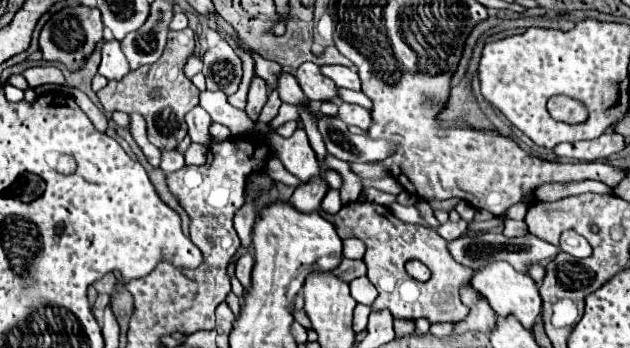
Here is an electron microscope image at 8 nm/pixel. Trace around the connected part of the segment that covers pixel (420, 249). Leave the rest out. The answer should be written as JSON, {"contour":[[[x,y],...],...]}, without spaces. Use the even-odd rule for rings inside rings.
{"contour":[[[349,203],[343,205],[339,213],[329,215],[325,211],[319,211],[327,221],[331,219],[337,225],[337,233],[341,239],[357,237],[365,243],[365,265],[367,265],[367,277],[377,287],[379,295],[371,309],[389,309],[393,317],[401,319],[419,319],[427,317],[431,323],[437,321],[463,321],[469,315],[469,307],[461,303],[459,291],[465,285],[471,285],[473,271],[455,263],[447,241],[437,233],[439,221],[433,215],[433,209],[429,203],[417,203],[417,211],[421,213],[421,219],[425,225],[411,225],[397,219],[385,205],[375,203]],[[409,233],[409,237],[405,237]],[[407,259],[419,259],[425,263],[431,271],[431,279],[421,283],[407,275],[405,263]]]}

